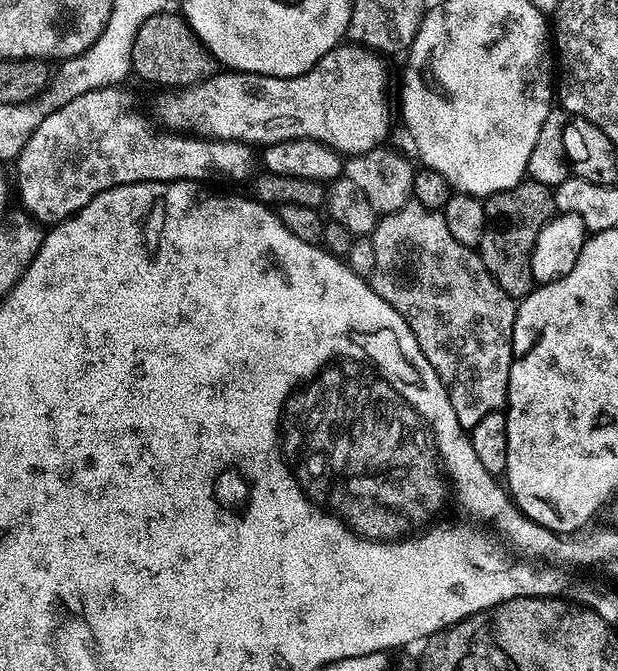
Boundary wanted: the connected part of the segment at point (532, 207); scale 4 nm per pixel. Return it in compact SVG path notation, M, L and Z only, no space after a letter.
M525 178L520 183L487 197L484 209L488 225L478 249L480 257L494 282L498 282L498 286L506 290L508 296L519 302L537 287L532 255L538 234L542 234L542 230L558 212L553 189L542 186L542 182Z

